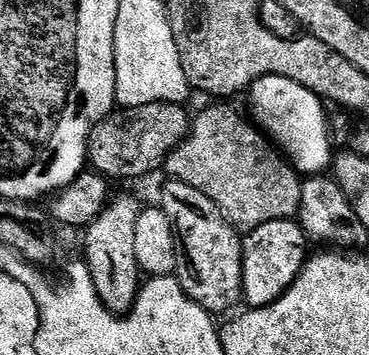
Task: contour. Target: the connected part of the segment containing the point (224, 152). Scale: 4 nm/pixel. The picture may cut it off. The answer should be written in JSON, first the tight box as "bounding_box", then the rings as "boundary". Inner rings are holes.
{"bounding_box":[164,107,302,233],"boundary":[[[209,107],[194,114],[191,119],[189,137],[165,158],[164,174],[177,179],[191,189],[199,189],[221,210],[221,216],[233,224],[238,232],[248,233],[267,221],[293,219],[301,200],[302,180],[280,150],[248,118],[229,107]]]}

